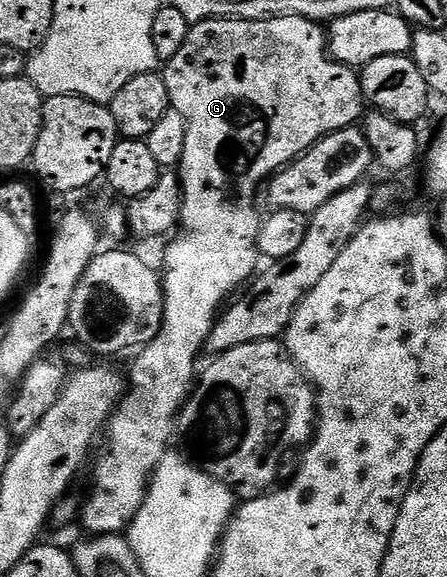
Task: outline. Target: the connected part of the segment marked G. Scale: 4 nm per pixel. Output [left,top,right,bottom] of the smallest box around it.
[80,16,364,536]

